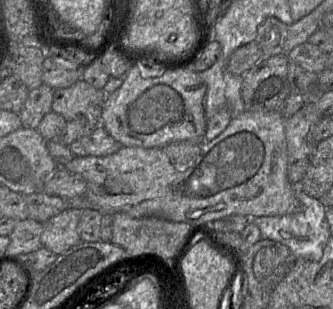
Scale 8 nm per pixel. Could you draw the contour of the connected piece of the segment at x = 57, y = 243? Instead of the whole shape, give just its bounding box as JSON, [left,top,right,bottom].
[41,208,85,255]

